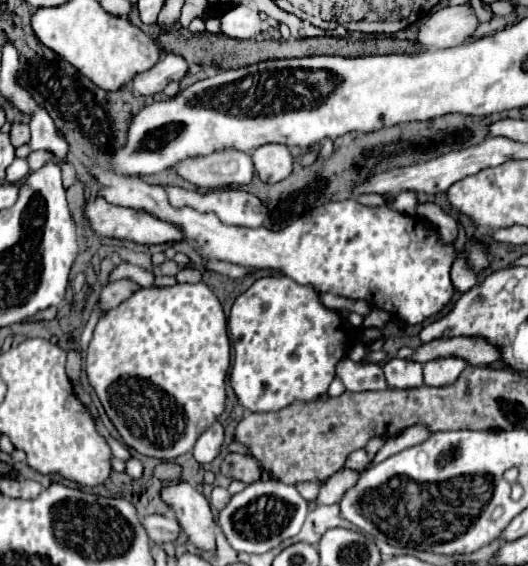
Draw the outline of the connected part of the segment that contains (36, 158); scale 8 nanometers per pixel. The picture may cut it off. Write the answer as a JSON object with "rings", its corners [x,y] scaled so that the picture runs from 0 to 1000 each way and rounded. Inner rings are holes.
{"rings":[[[63,267],[63,270],[51,277],[59,302],[78,299],[85,288],[93,288],[93,281],[104,281],[104,274],[100,274],[97,267]]]}

